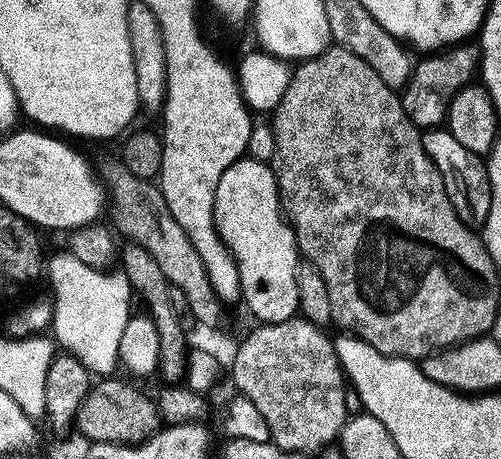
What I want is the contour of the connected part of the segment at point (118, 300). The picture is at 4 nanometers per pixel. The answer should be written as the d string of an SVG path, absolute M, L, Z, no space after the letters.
M69 254L56 257L51 264L49 261L48 276L49 272L54 283L53 339L61 347L63 344L66 347L63 349L76 357L95 377L113 377L117 373L114 371L120 368L120 338L124 338L124 330L132 315L132 289L128 278L124 274L110 276L114 274L92 270L84 266L80 258Z

